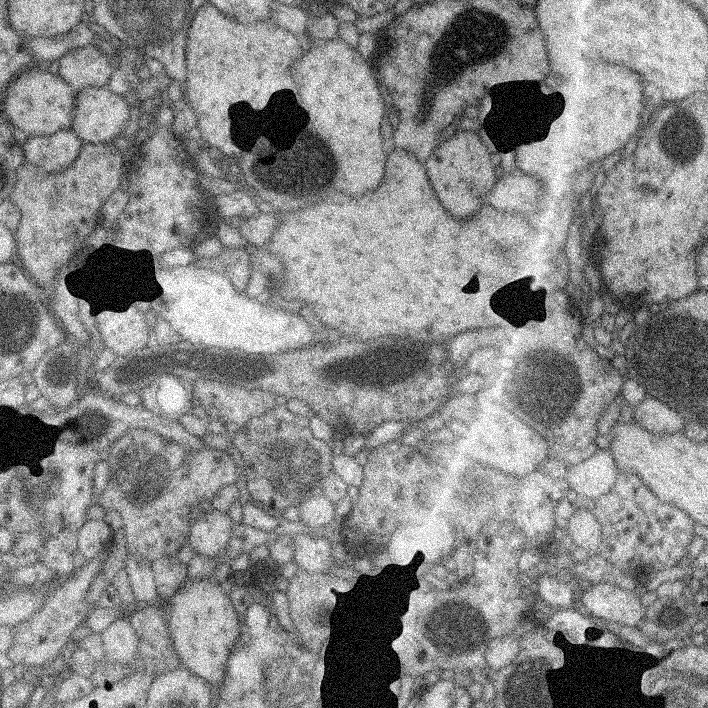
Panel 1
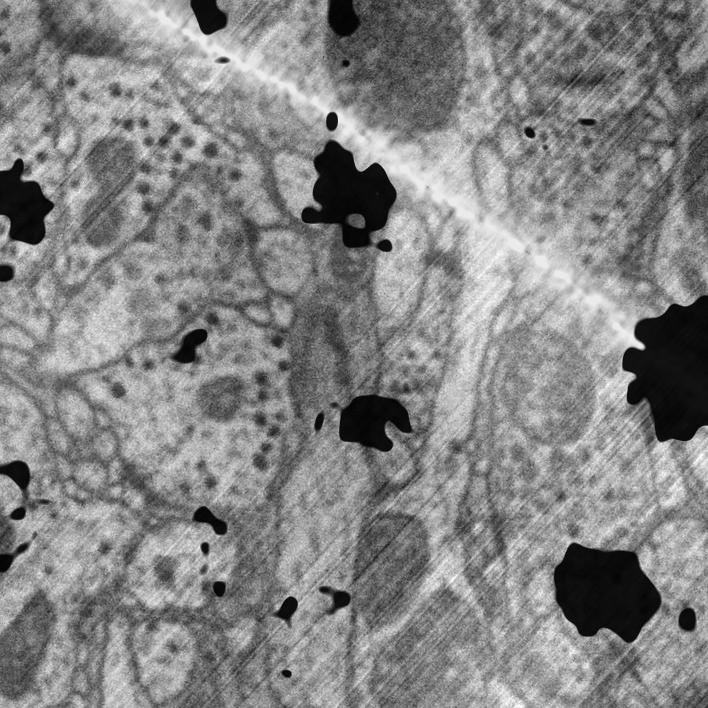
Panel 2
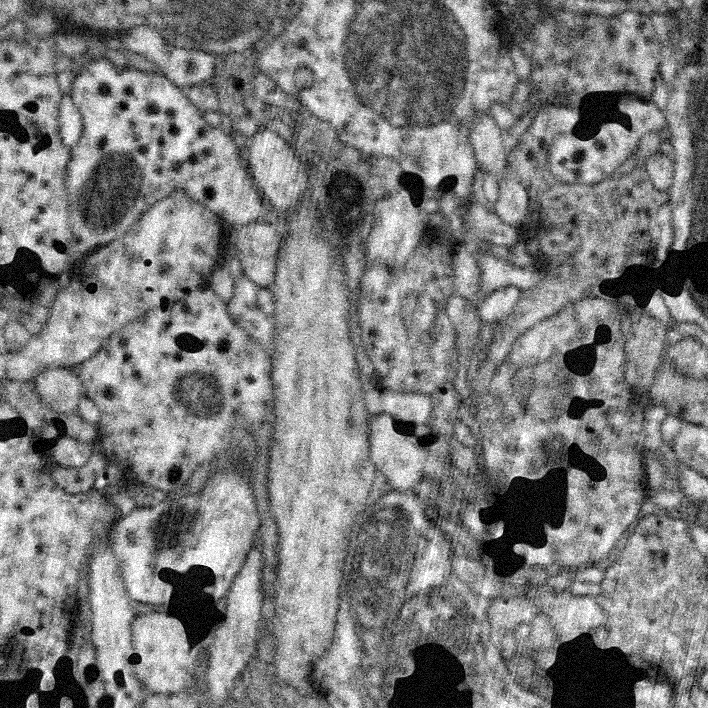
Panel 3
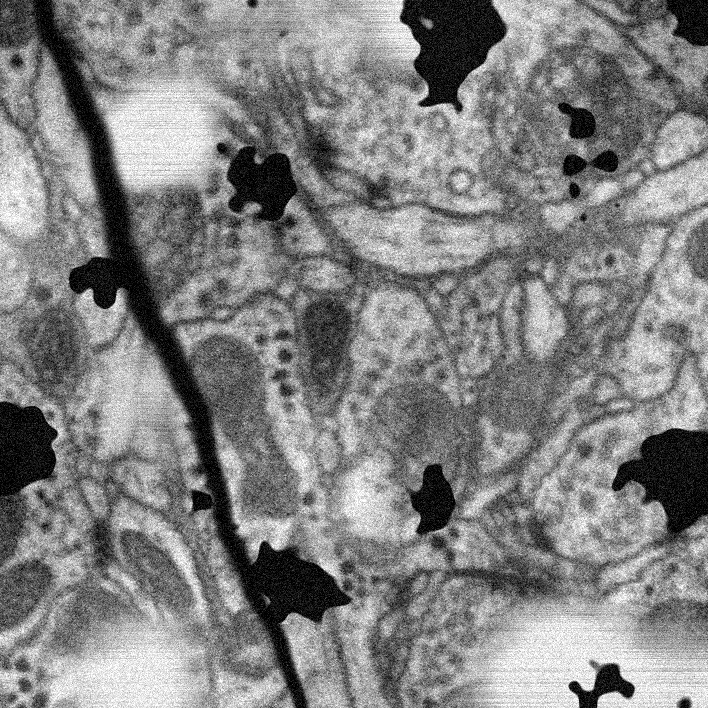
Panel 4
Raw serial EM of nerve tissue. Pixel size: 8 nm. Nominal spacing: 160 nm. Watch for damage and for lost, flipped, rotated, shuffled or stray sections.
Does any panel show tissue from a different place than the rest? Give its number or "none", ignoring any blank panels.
1

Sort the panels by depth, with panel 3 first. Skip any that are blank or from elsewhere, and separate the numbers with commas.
3, 2, 4

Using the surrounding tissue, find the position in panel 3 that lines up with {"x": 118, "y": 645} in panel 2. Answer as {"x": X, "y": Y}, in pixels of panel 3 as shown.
{"x": 110, "y": 639}

